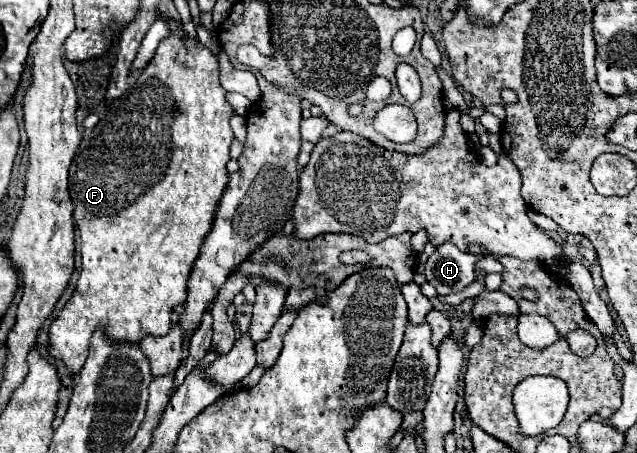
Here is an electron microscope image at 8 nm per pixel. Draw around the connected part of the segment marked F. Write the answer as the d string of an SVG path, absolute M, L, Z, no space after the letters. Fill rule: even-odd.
M168 18L168 26L170 26L172 34L160 42L160 46L156 48L154 58L148 62L148 66L136 78L136 86L130 86L130 90L124 94L124 98L120 98L112 104L112 108L100 118L100 122L94 126L94 130L90 132L88 138L82 138L80 148L78 148L78 152L72 160L72 166L70 166L70 186L68 186L68 190L70 190L70 198L74 202L74 222L76 222L76 226L80 230L80 238L82 238L82 248L80 248L82 268L80 268L78 284L76 284L76 290L74 290L72 298L68 300L68 304L64 306L60 316L50 326L48 354L52 358L62 360L64 366L68 368L68 372L72 374L72 378L82 370L82 364L84 364L86 354L88 354L90 336L96 330L102 330L108 336L108 340L126 342L126 344L140 344L140 340L146 338L146 336L168 334L168 330L172 326L172 308L186 300L188 276L192 272L194 260L198 258L200 246L202 246L206 234L212 228L214 212L216 212L216 206L222 198L222 192L228 186L226 164L230 160L230 144L234 140L234 134L230 130L230 118L232 118L234 112L232 112L232 106L226 100L226 90L220 86L218 58L208 48L204 48L198 40L190 38L172 18Z

